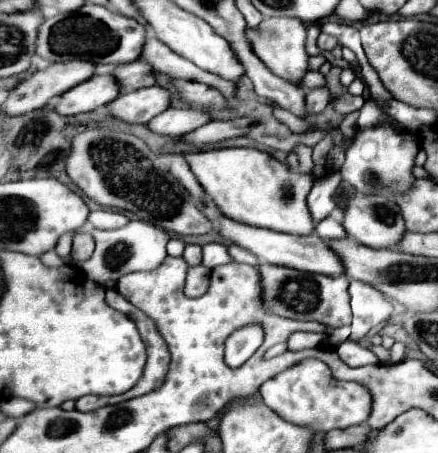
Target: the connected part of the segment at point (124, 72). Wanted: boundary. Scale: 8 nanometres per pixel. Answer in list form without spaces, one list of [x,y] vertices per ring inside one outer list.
[[[136,59],[132,63],[124,63],[124,65],[118,65],[112,75],[116,79],[120,79],[120,85],[122,89],[140,89],[140,87],[150,87],[156,83],[156,77],[158,73],[154,73],[154,69],[142,61],[142,59]]]

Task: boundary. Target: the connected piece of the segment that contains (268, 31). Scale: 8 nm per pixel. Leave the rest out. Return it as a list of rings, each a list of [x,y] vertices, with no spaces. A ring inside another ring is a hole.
[[[270,17],[264,19],[256,29],[246,29],[246,35],[252,43],[254,53],[258,55],[258,59],[278,77],[288,79],[290,83],[298,85],[298,81],[302,79],[304,71],[308,71],[308,53],[304,49],[304,41],[306,41],[306,25],[300,19],[292,19],[292,17]]]

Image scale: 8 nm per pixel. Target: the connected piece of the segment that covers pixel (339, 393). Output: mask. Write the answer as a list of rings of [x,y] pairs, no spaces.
[[[306,359],[294,367],[278,373],[260,387],[262,401],[282,415],[282,419],[296,425],[308,425],[316,431],[328,433],[332,429],[346,429],[360,425],[368,419],[372,411],[370,391],[356,381],[338,381],[332,377],[326,363],[316,359]]]

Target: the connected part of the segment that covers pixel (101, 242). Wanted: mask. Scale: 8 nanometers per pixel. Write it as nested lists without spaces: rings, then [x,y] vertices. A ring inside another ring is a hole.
[[[130,221],[126,227],[112,229],[112,231],[96,231],[96,249],[86,263],[78,263],[88,279],[96,283],[106,283],[106,281],[116,281],[118,277],[132,273],[132,271],[152,271],[156,269],[164,257],[166,257],[166,243],[170,235],[146,221]]]

